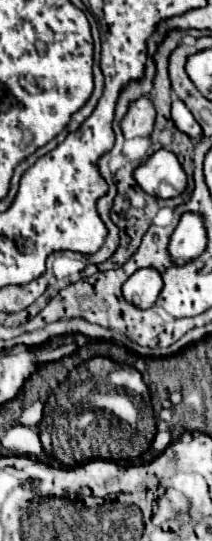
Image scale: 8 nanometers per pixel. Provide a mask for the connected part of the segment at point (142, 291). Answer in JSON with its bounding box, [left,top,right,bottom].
[122,269,162,309]

